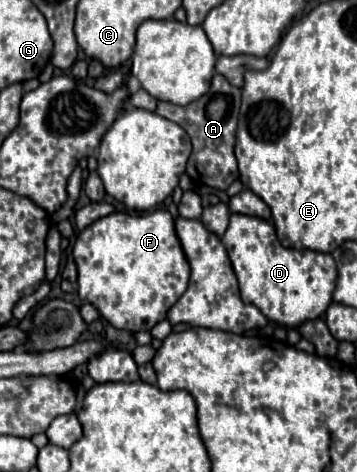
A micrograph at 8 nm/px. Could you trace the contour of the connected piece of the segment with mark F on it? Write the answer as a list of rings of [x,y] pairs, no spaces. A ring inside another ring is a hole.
[[[148,211],[138,217],[130,217],[128,213],[108,215],[78,235],[72,255],[78,265],[80,299],[92,303],[112,327],[132,333],[150,331],[156,323],[164,321],[168,309],[182,297],[190,279],[190,265],[176,235],[174,217],[168,211]]]

